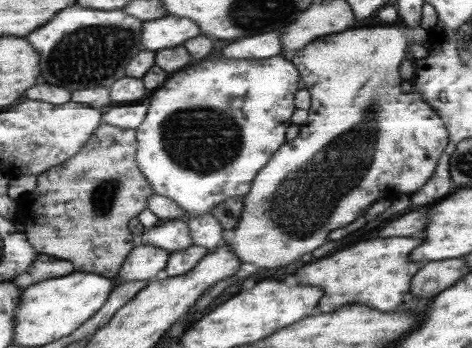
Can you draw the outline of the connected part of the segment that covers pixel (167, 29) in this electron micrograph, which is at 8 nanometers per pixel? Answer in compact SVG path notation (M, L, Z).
M163 17L161 21L153 20L143 22L143 47L147 51L157 51L157 49L167 49L175 45L183 45L187 39L201 35L199 27L181 17Z

